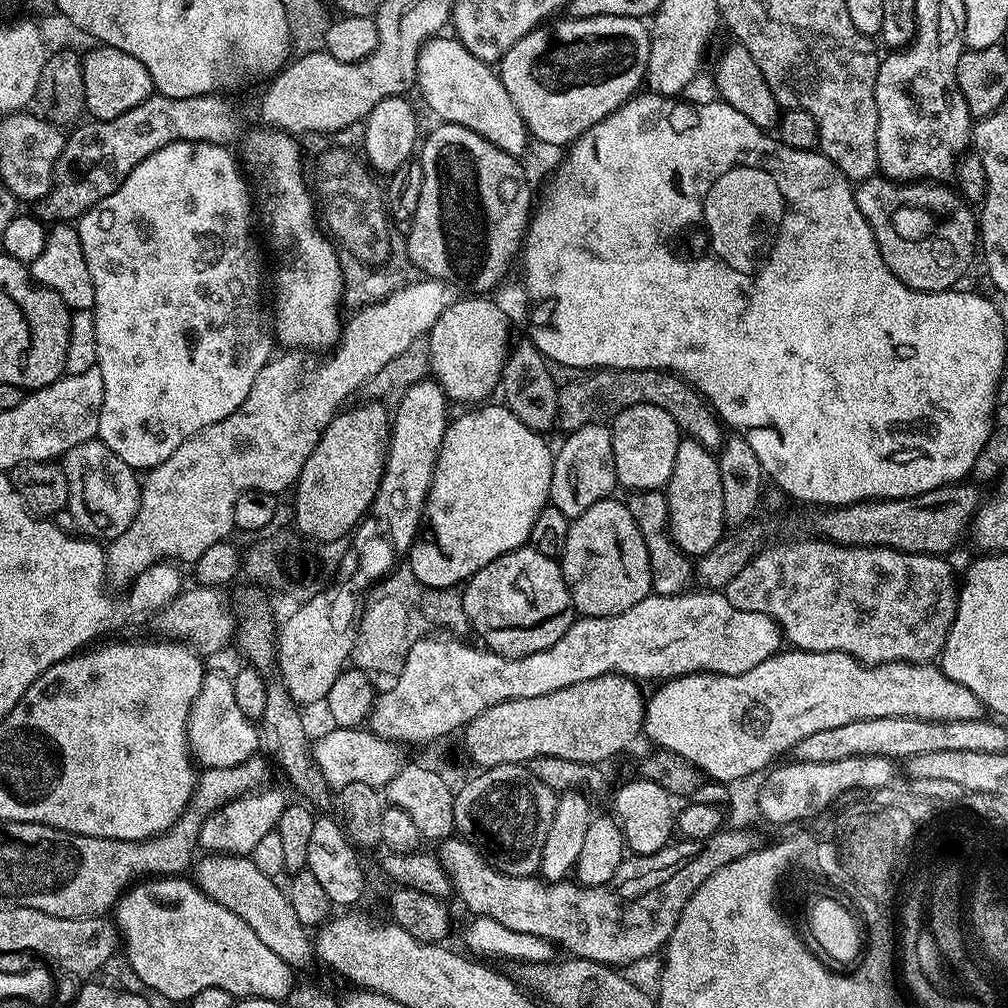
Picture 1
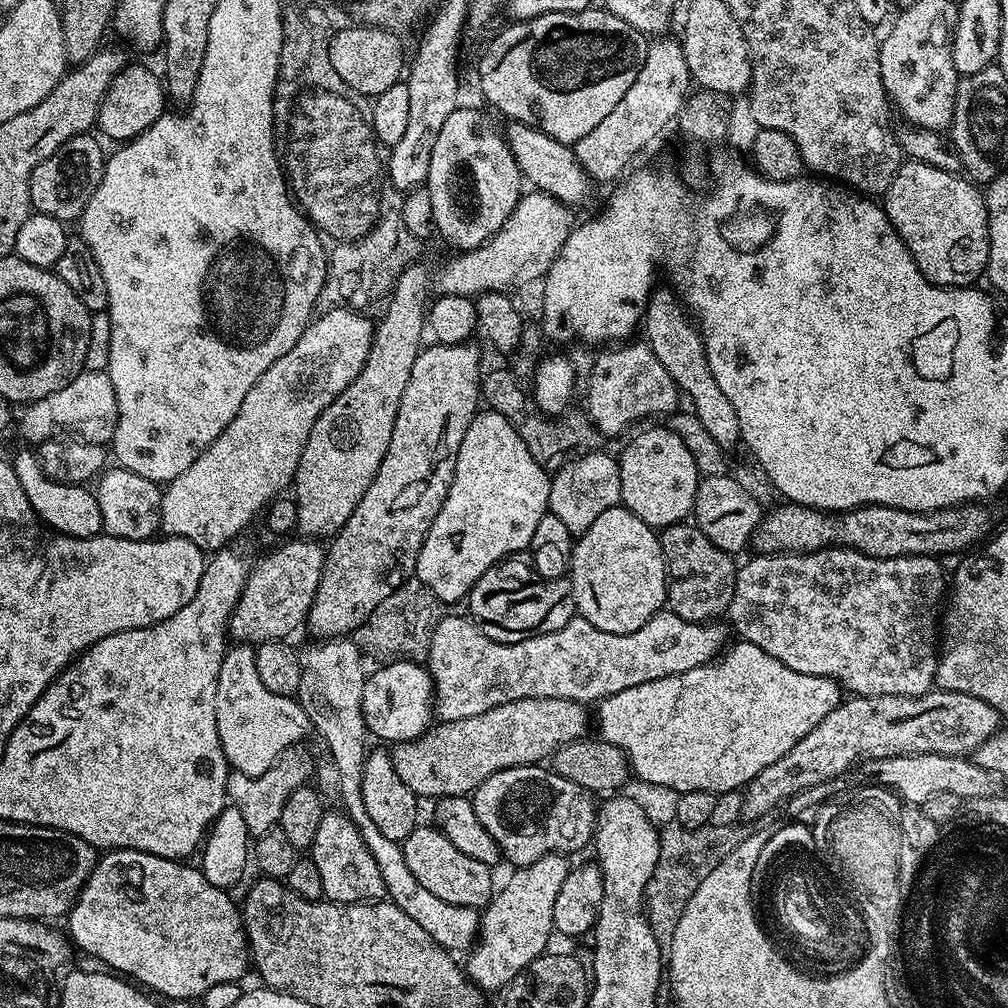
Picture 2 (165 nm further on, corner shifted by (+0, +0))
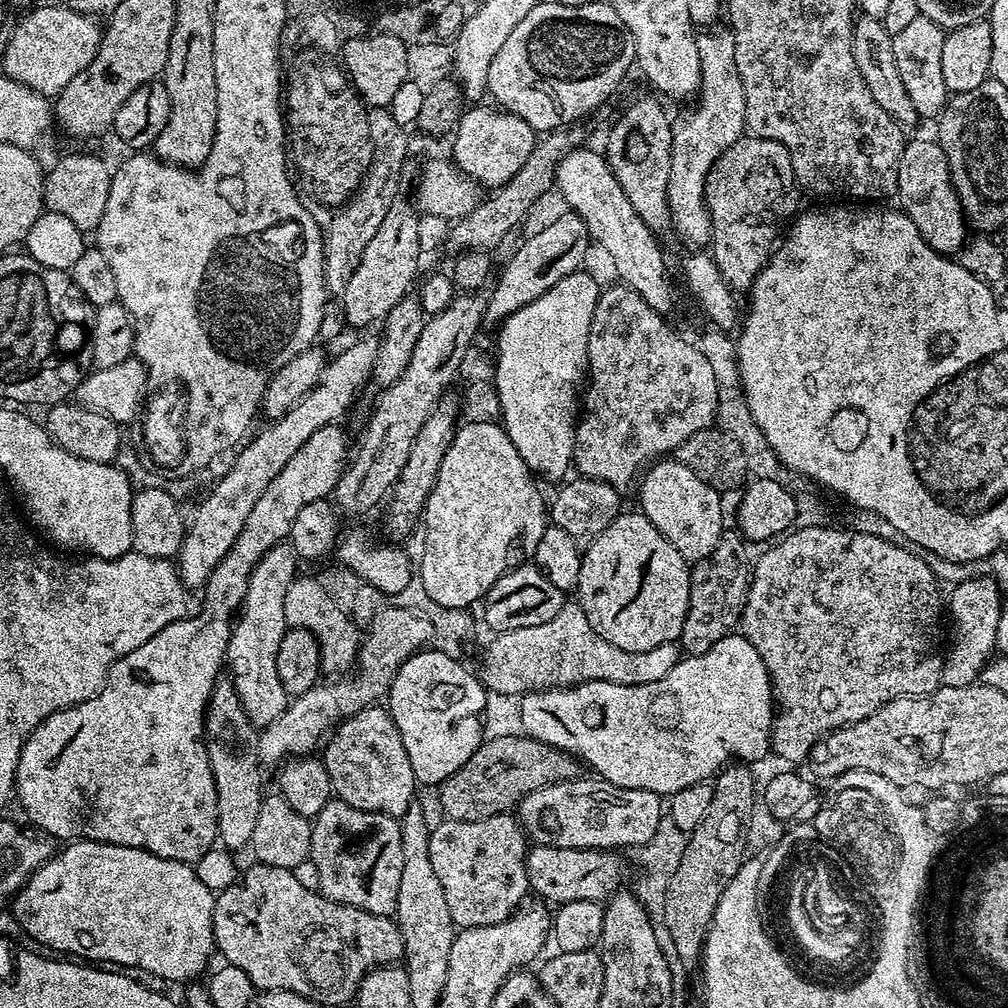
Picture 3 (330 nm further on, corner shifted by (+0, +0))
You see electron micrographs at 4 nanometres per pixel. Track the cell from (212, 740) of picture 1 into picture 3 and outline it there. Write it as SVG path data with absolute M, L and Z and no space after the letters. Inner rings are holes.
M287 543L275 544L266 550L250 574L246 598L232 626L226 672L248 720L257 726L274 722L274 718L283 714L290 699L282 680L278 678L278 646L282 646L282 638L289 629L286 622L286 590L290 590L292 581L297 579L296 564L296 551Z

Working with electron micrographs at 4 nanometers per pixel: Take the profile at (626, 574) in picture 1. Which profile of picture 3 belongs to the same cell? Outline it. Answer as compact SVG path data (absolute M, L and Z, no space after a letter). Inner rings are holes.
M624 510L583 549L574 596L586 614L586 622L590 622L592 629L602 634L606 642L627 652L654 650L654 646L679 641L682 634L690 606L690 565L658 530L654 530L643 512Z

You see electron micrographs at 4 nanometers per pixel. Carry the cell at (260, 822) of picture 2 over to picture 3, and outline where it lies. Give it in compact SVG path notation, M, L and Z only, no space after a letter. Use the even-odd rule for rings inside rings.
M407 606L391 607L377 611L367 625L368 632L366 628L360 655L351 674L333 679L336 680L333 684L317 682L313 688L306 690L306 694L291 697L283 714L274 718L274 722L263 725L256 744L261 765L279 765L289 758L315 753L341 720L387 697L388 687L392 684L396 671L411 656L421 651L427 645L424 644L427 640L429 643L433 639L432 623L424 615Z

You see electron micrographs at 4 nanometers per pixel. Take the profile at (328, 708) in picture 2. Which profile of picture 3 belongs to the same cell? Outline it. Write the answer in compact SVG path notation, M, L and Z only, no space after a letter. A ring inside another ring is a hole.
M306 576L297 578L292 581L290 590L286 590L286 622L289 628L301 628L306 630L316 639L316 643L320 650L320 667L325 673L336 672L332 674L344 674L355 665L359 655L362 643L362 632L358 627L357 621L351 615L348 616L342 609L336 605L336 600L319 584L316 580L311 580Z

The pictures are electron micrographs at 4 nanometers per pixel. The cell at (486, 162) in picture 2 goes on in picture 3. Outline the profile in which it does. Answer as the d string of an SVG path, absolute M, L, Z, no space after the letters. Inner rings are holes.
M484 106L469 107L457 120L451 137L450 159L464 175L491 190L501 188L510 182L510 178L514 178L514 174L518 174L518 170L522 170L526 158L530 158L530 150L534 150L538 133L525 120L518 118L518 114L503 111L496 106L480 107Z

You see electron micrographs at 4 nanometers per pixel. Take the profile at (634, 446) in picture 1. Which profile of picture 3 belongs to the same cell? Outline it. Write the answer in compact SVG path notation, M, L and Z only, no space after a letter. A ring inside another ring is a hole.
M661 458L643 473L639 484L639 511L689 565L697 564L718 546L726 532L724 504L720 501L723 499L721 493L708 486L693 470L675 458Z

